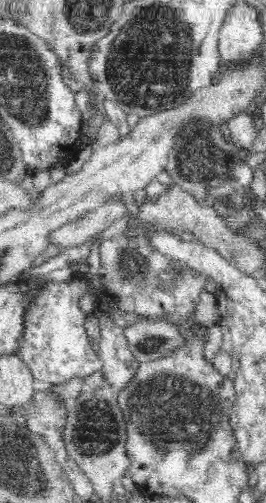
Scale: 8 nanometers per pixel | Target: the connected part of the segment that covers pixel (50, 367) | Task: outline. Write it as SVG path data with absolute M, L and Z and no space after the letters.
M77 275L69 283L51 281L30 305L18 354L30 368L34 378L58 385L75 375L87 378L94 372L101 371L103 362L90 346L89 336L83 327L87 314L79 304L87 290L89 284L81 275Z

